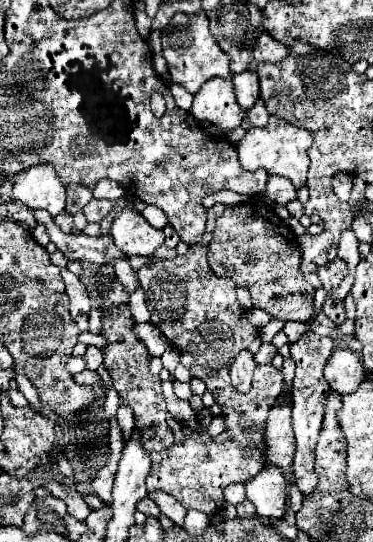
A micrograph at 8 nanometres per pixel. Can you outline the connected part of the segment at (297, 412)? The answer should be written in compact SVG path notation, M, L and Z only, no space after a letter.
M311 330L301 334L301 338L295 344L291 344L291 358L297 364L295 378L293 378L293 392L291 392L293 432L295 432L295 440L297 440L297 452L293 458L293 472L297 476L297 486L303 494L311 494L311 490L315 490L315 486L317 486L317 474L313 470L315 444L317 444L317 438L321 432L321 422L323 422L323 402L329 392L327 380L323 378L323 366L325 366L327 358L331 356L333 348L335 348L333 338L315 336Z

